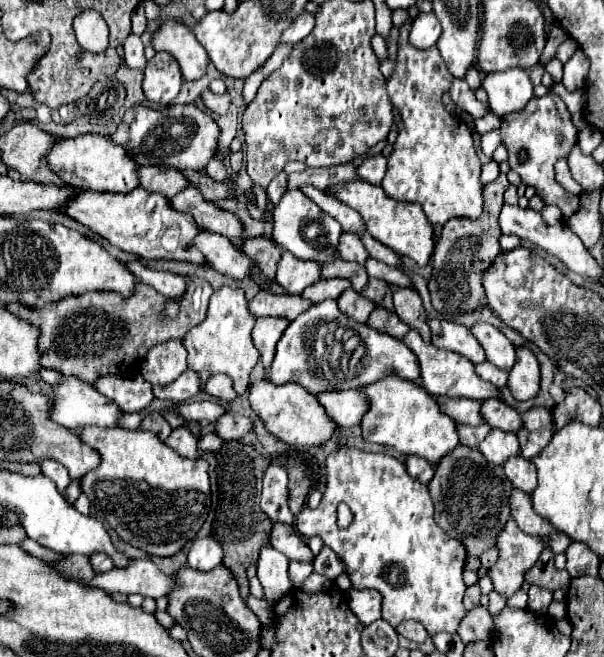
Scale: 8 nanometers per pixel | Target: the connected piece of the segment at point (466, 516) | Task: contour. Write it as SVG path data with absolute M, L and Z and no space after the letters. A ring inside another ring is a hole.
M460 445L436 465L436 473L428 489L436 509L436 523L442 531L460 539L468 555L480 557L484 551L496 547L496 535L500 535L504 523L510 519L510 493L514 489L502 467L488 463L478 449Z

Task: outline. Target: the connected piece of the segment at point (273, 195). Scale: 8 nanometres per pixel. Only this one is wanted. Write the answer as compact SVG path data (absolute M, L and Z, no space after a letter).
M280 173L276 179L272 179L272 183L270 183L268 189L266 189L266 195L268 195L268 199L272 201L272 205L276 205L276 203L280 201L286 185L288 185L288 179L286 179L284 173Z

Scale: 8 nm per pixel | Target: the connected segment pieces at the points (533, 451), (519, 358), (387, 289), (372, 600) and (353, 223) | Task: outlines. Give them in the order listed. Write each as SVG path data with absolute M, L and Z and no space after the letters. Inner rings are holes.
M534 407L522 415L522 421L524 421L522 433L528 433L528 437L526 437L526 443L520 445L520 455L524 459L532 459L552 439L554 431L556 431L554 419L548 409Z
M528 347L516 349L516 363L510 369L508 387L518 401L534 399L540 391L540 365Z
M370 279L366 283L366 287L362 289L362 295L368 297L370 301L374 301L378 307L394 311L394 305L392 305L392 287L386 281Z
M350 589L348 591L348 605L364 625L370 625L370 623L374 623L374 621L378 621L382 617L380 615L382 595L378 591Z
M304 185L304 187L300 187L300 189L302 189L318 207L322 207L328 215L332 215L334 219L338 219L340 225L344 227L344 231L354 231L354 233L364 233L364 231L366 231L364 221L360 219L360 215L358 215L354 209L350 209L348 205L344 205L344 203L340 203L340 201L328 197L328 195L324 195L322 191L314 189L312 185Z

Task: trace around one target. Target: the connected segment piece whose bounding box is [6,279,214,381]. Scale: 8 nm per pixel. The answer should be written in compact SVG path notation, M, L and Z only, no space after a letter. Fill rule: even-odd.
M188 281L188 291L182 297L182 311L176 319L160 319L160 307L166 297L156 293L144 283L136 285L132 297L124 299L112 291L92 291L78 297L66 297L58 303L44 307L42 311L24 307L20 303L8 303L6 309L20 319L28 319L40 327L40 363L46 369L58 369L66 375L80 375L80 379L96 381L98 377L112 373L130 373L136 363L144 359L150 347L170 341L184 339L184 335L206 319L208 299L214 293L208 281ZM200 281L200 283L198 283Z

